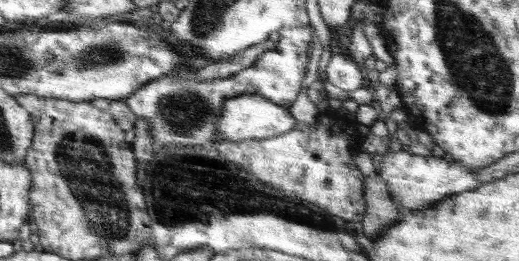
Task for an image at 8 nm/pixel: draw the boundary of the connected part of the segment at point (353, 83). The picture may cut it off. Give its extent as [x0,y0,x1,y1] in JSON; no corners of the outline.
[325,54,367,91]

